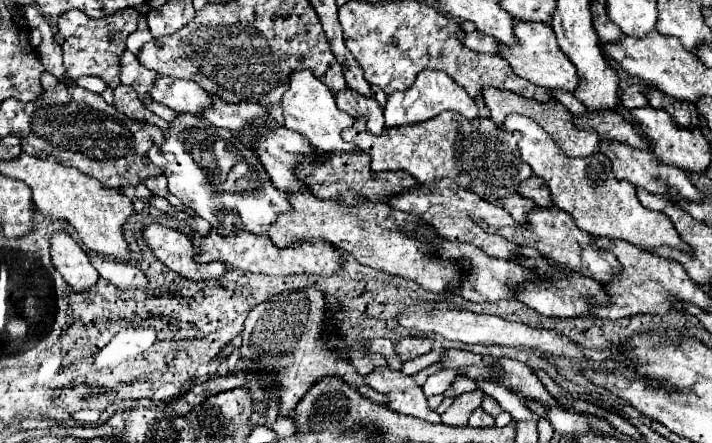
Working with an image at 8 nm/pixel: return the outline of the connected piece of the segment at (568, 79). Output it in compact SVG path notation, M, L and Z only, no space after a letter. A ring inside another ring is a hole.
M516 21L514 25L514 35L518 37L518 43L512 47L502 45L500 55L512 65L514 73L520 75L522 79L528 79L540 87L546 89L562 89L568 93L574 93L578 87L578 75L574 63L562 53L562 49L556 43L554 29L548 23L526 23L526 21Z

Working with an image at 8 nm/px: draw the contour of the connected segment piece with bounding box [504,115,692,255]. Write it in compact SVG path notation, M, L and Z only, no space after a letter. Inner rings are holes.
M510 115L504 123L504 129L516 129L522 133L522 141L518 143L522 159L532 167L534 175L542 177L544 183L550 187L554 205L574 215L576 225L584 231L596 237L624 239L646 251L666 245L688 255L692 253L692 249L680 239L672 221L664 213L646 209L638 201L636 191L632 189L632 185L628 185L628 181L616 181L612 173L612 163L602 151L588 155L584 159L570 159L560 151L560 147L536 121L524 115Z

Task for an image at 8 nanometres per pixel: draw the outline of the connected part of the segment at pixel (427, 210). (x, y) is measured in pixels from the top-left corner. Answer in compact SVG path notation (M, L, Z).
M434 181L432 185L420 185L416 189L410 189L408 193L400 195L400 197L394 197L390 201L390 205L398 211L406 211L414 217L420 219L420 223L424 225L432 225L442 237L450 239L450 241L462 241L462 243L472 243L476 245L480 251L488 253L490 257L496 257L496 259L506 259L506 261L516 261L516 245L506 241L504 237L500 235L492 235L492 233L486 233L480 225L478 225L478 219L482 219L488 227L522 227L520 223L516 223L510 213L506 213L504 209L476 197L472 191L466 191L462 187L458 187L454 181Z

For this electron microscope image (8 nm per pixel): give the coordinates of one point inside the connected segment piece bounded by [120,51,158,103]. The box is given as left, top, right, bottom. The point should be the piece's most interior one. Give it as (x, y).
(142, 80)

